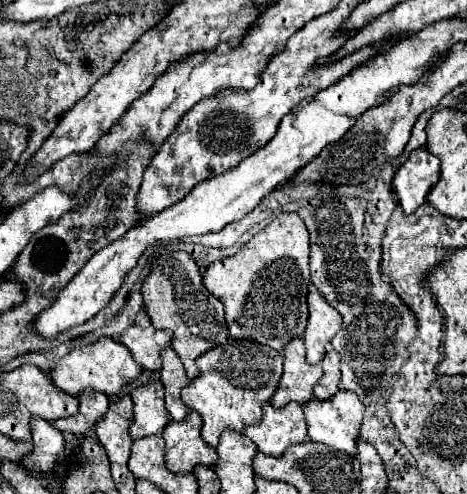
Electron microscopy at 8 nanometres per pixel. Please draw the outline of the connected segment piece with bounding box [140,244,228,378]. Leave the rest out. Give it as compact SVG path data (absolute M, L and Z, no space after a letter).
M154 244L150 250L156 256L152 256L150 274L144 278L144 284L140 290L142 300L144 300L152 326L172 330L170 346L180 356L180 360L186 368L186 376L192 378L198 374L198 370L194 366L196 356L200 356L204 350L214 348L216 344L224 344L228 340L224 306L216 296L212 296L204 288L200 270L188 252L166 250L162 244Z

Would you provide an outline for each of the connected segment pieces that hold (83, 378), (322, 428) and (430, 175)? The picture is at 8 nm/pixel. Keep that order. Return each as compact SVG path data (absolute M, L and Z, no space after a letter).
M100 338L94 344L74 348L64 358L60 358L56 366L50 370L50 380L58 390L72 394L72 396L80 394L84 388L92 388L108 396L110 394L116 396L120 394L122 386L132 382L140 372L142 372L140 364L134 362L134 358L130 356L128 348L122 342L112 340L112 338Z
M338 390L330 400L312 398L312 400L308 400L308 404L304 404L308 436L314 442L322 442L322 444L342 450L346 454L356 454L356 440L360 436L362 412L364 412L362 402L358 400L358 396L354 392L348 392L348 390Z
M426 148L410 152L408 160L398 168L392 180L394 192L404 214L412 214L426 202L426 196L436 180L438 160Z

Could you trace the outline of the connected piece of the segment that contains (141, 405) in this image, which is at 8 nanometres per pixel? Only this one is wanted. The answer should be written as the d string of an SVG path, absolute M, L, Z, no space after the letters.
M160 380L136 388L130 396L134 402L134 420L130 426L132 440L140 436L160 434L170 422L168 412L164 408L164 388Z

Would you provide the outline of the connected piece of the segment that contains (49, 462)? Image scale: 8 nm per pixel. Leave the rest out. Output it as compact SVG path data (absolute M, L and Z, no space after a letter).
M32 418L30 430L34 448L22 458L22 466L34 472L48 472L54 466L58 454L64 450L64 436L42 418Z

